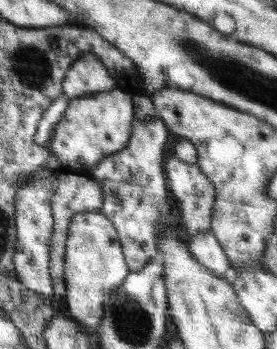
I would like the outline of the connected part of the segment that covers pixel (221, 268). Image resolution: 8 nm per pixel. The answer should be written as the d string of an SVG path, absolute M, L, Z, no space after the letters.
M210 231L198 232L196 236L191 236L189 250L197 262L212 270L219 278L226 278L230 274L232 269L228 255L216 235Z

